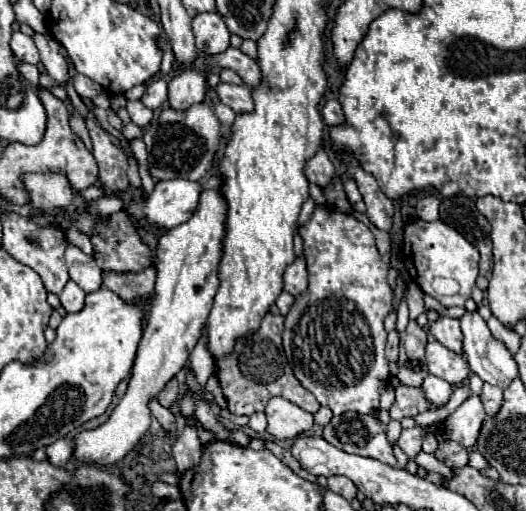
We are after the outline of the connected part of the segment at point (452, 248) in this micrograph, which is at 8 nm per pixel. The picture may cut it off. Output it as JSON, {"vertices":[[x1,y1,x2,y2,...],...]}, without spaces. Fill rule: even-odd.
{"vertices":[[413,220,405,226,405,268,415,280,415,284,425,292,435,296,443,306,465,306,465,300,471,296,471,290,475,286,475,280,479,276,477,260,479,252,473,244,469,244,461,234,457,234,453,228,445,226,441,220,437,222,421,222],[445,278,455,280,459,284,459,292,453,296,437,296,433,290,433,280]]}

